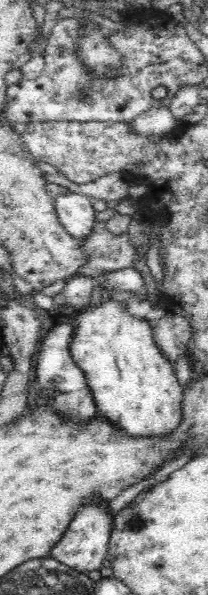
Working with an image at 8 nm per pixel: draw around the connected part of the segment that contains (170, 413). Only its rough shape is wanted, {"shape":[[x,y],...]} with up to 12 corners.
{"shape":[[123,299],[76,317],[72,360],[99,415],[167,437],[183,387]]}

